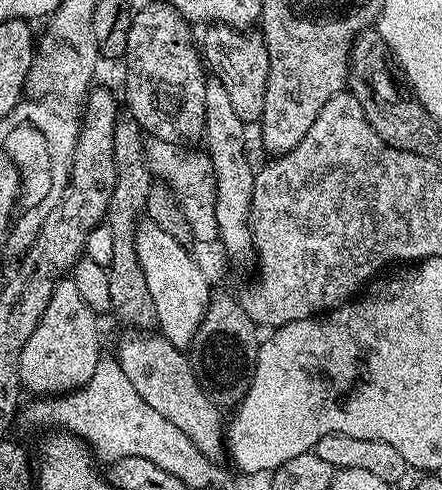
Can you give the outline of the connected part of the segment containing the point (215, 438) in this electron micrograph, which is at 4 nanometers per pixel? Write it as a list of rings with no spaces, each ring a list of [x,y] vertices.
[[[124,332],[114,350],[114,357],[120,362],[122,370],[134,384],[136,391],[150,404],[151,408],[165,420],[170,420],[176,428],[188,436],[194,446],[206,457],[220,460],[226,454],[226,418],[223,418],[221,407],[202,388],[200,377],[196,374],[196,367],[190,361],[189,355],[180,350],[170,340],[166,340],[159,332]]]

